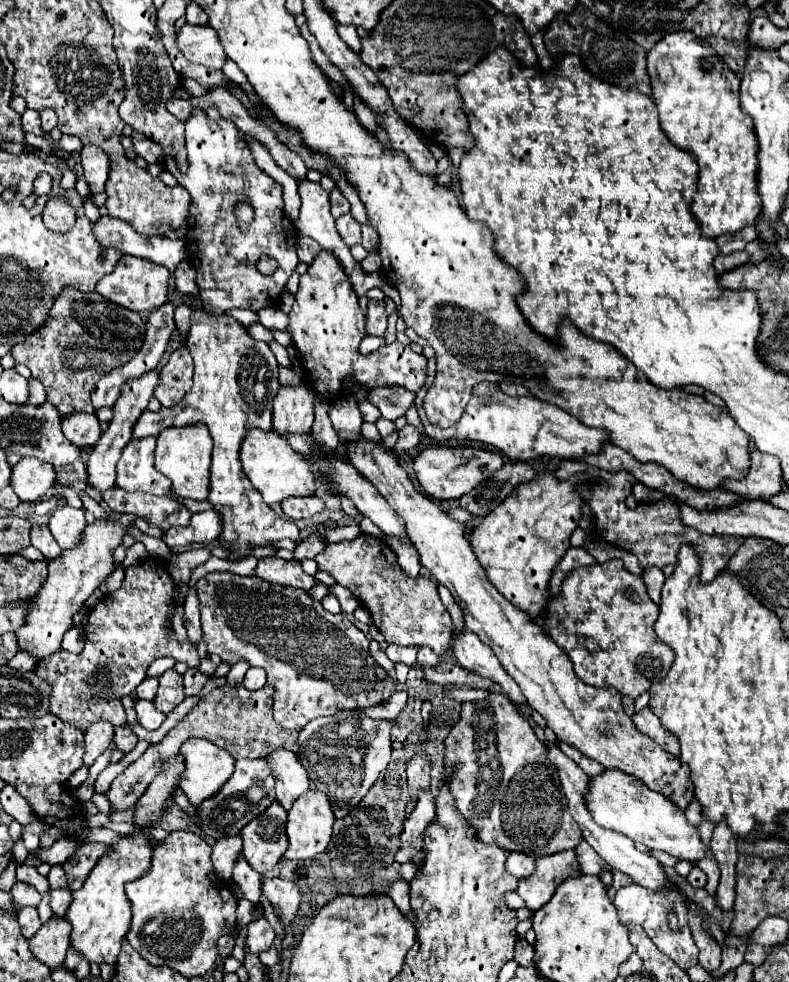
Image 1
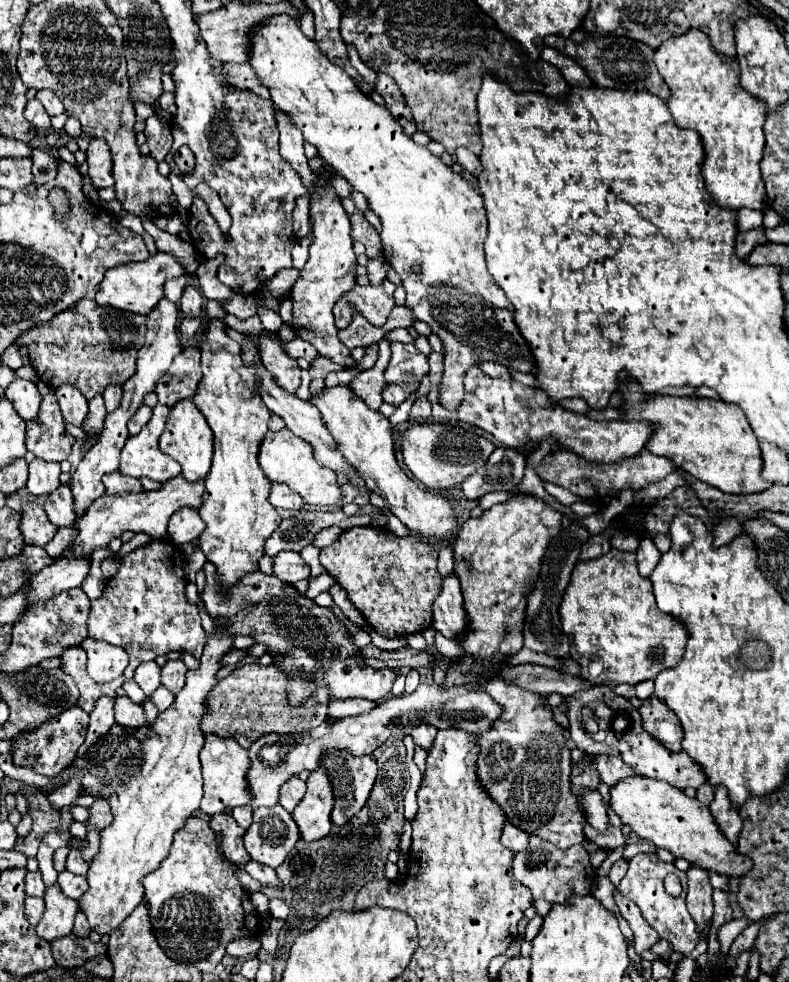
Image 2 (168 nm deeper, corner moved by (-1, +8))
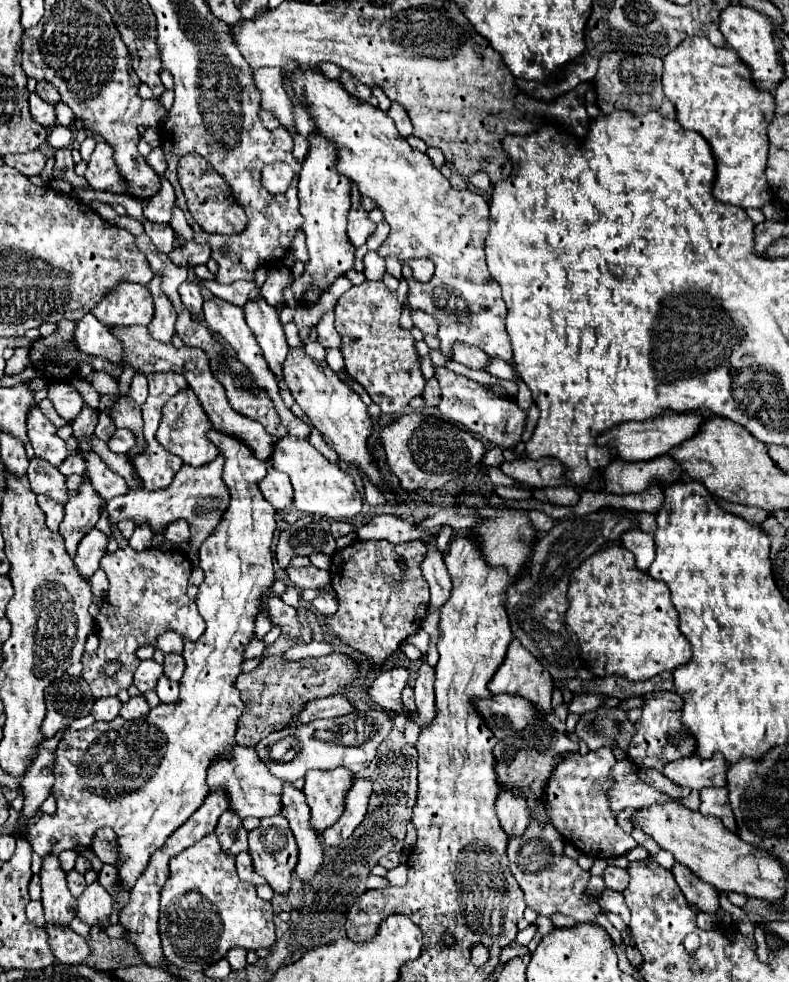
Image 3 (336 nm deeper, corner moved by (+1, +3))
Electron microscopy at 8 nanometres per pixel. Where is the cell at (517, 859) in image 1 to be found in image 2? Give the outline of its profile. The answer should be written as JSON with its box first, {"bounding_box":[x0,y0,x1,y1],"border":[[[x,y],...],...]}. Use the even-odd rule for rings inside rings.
{"bounding_box":[502,824,528,852],"border":[[[506,824],[502,832],[502,844],[508,846],[512,852],[520,852],[528,846],[528,834],[512,824]]]}

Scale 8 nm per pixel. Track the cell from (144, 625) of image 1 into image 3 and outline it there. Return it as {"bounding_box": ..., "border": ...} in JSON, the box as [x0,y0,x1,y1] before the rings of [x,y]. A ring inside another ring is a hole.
{"bounding_box":[80,547,206,699],"border":[[[126,547],[118,549],[116,553],[106,553],[100,559],[100,567],[110,581],[108,595],[100,607],[100,613],[96,615],[100,647],[94,653],[82,655],[84,669],[80,675],[96,699],[118,695],[120,689],[128,689],[132,685],[132,675],[140,665],[140,659],[136,657],[138,647],[156,647],[158,637],[166,631],[180,633],[186,641],[194,643],[206,629],[196,603],[186,595],[192,563],[182,551],[156,547],[134,551],[132,547]],[[110,659],[120,661],[122,669],[114,677],[102,677],[100,667]]]}

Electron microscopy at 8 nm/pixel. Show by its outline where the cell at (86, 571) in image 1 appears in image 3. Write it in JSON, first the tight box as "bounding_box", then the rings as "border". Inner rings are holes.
{"bounding_box":[104,457,226,567],"border":[[[216,457],[210,465],[202,465],[200,469],[192,469],[188,465],[182,465],[178,475],[174,477],[172,485],[158,491],[146,491],[136,489],[128,491],[122,497],[114,497],[112,501],[104,503],[104,511],[108,515],[108,523],[116,525],[120,521],[132,521],[136,527],[150,523],[172,523],[176,519],[186,519],[192,531],[188,557],[198,567],[198,549],[200,543],[214,531],[214,525],[218,525],[222,513],[226,511],[226,487],[222,485],[222,457]]]}

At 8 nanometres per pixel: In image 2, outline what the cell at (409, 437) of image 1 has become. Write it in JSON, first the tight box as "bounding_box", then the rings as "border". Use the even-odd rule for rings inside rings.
{"bounding_box":[410,396,430,422],"border":[[[418,396],[416,404],[412,406],[412,412],[410,412],[410,420],[414,422],[424,422],[430,418],[430,400],[428,396]]]}

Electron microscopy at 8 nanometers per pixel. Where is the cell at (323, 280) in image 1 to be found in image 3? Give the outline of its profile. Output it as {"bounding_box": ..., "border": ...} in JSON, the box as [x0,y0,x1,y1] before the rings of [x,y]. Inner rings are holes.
{"bounding_box":[292,133,354,305],"border":[[[318,133],[310,137],[310,151],[300,171],[298,181],[300,213],[304,217],[304,233],[308,247],[308,263],[304,273],[294,279],[292,291],[300,305],[310,305],[320,299],[320,295],[354,265],[354,245],[346,237],[346,221],[350,211],[350,181],[334,169],[334,145],[326,145]]]}

